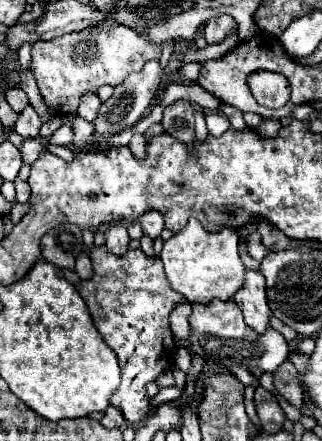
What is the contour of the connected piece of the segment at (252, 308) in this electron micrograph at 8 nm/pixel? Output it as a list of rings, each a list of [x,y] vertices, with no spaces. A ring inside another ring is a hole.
[[[245,270],[245,284],[241,292],[235,292],[233,300],[239,304],[245,322],[257,330],[265,332],[269,326],[269,316],[271,310],[267,306],[267,296],[265,296],[265,280],[259,270]]]

